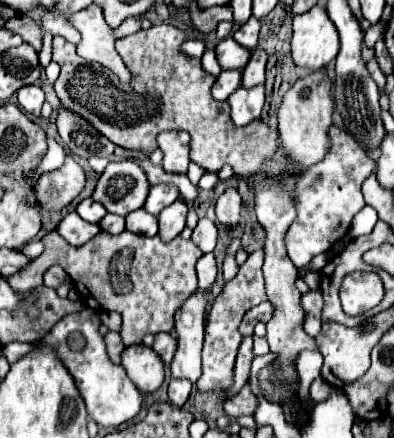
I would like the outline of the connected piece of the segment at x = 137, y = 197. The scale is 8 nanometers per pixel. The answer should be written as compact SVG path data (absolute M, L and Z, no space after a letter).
M121 160L107 164L101 174L93 200L101 202L107 212L127 216L133 210L143 208L149 194L149 180L141 166L133 160Z

